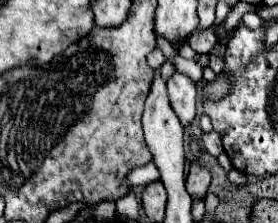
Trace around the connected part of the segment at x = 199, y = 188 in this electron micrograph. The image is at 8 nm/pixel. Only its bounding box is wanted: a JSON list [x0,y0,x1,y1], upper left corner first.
[185,164,211,198]

